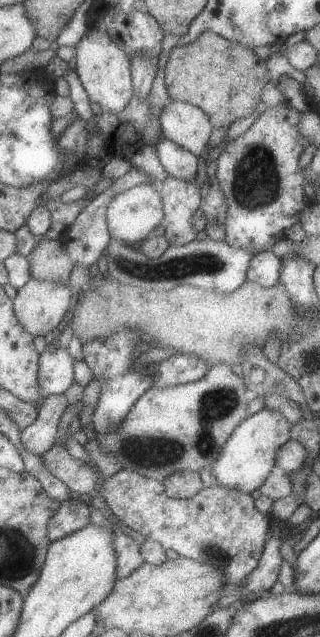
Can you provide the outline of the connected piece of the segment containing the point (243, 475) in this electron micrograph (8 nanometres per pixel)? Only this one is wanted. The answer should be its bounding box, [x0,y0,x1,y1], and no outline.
[210,408,290,493]

